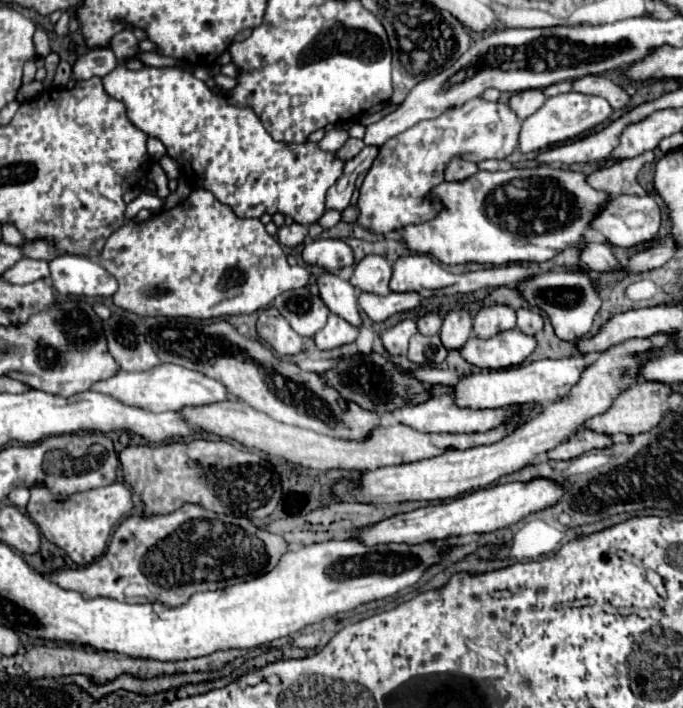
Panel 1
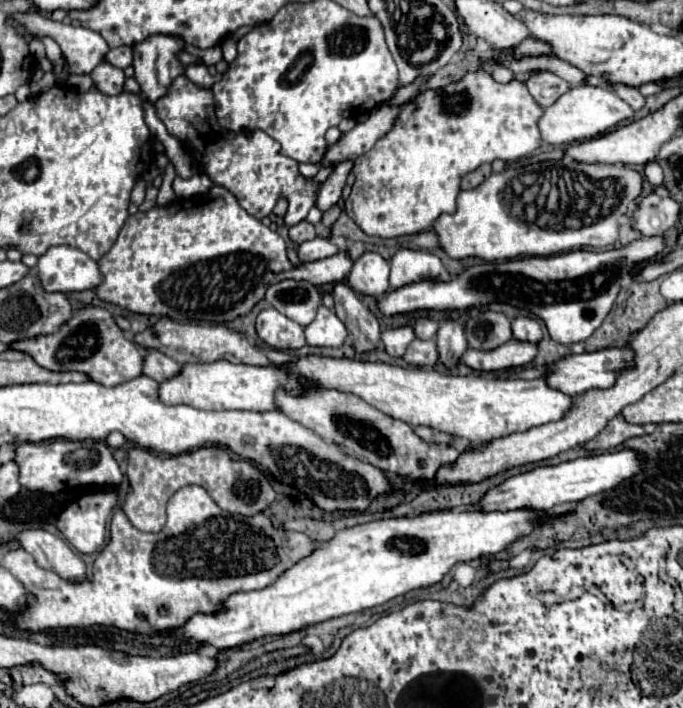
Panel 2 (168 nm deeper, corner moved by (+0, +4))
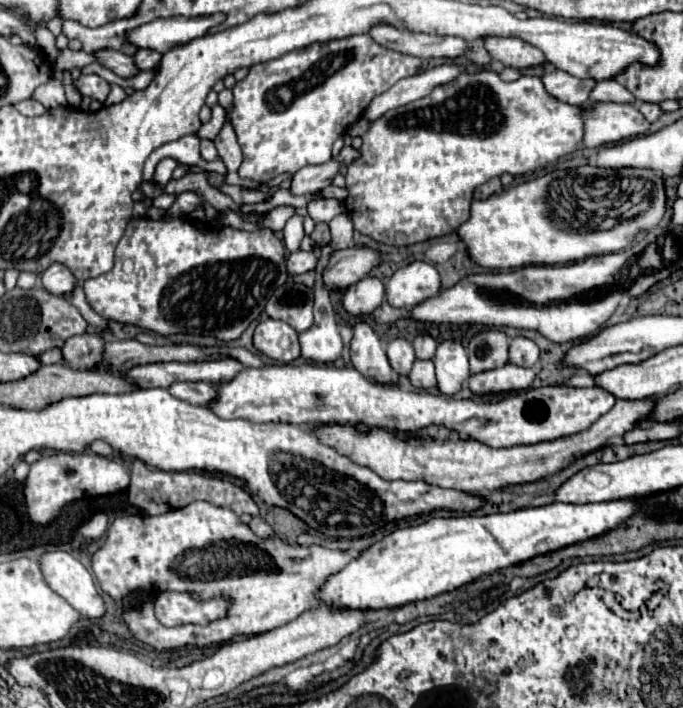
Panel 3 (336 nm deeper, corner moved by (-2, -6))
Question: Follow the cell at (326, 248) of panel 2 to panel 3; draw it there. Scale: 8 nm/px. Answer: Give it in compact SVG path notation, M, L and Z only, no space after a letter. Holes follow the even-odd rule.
M297 250L297 252L291 252L289 258L287 258L287 272L289 272L289 276L315 270L315 266L317 266L317 256L313 252Z

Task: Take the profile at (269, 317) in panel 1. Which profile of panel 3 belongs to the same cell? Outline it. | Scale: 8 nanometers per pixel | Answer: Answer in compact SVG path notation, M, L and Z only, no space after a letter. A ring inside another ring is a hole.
M267 318L257 324L253 334L253 344L259 352L265 356L279 360L279 362L291 362L299 358L299 340L297 332L281 320Z

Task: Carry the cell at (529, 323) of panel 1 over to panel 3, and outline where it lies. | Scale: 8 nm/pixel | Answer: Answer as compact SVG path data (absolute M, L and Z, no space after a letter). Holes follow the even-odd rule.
M517 336L509 342L509 362L517 362L517 366L535 366L539 360L539 348L533 340Z

